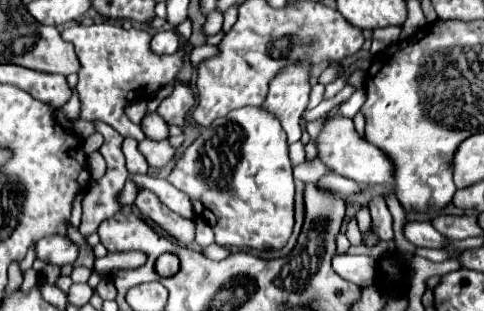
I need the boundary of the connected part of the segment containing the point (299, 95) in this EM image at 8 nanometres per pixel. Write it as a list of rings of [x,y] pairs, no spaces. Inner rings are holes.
[[[296,61],[294,65],[286,65],[274,81],[270,81],[270,93],[264,101],[264,109],[278,115],[282,127],[288,135],[288,143],[296,143],[300,139],[302,127],[300,117],[310,99],[310,69],[308,61]]]

